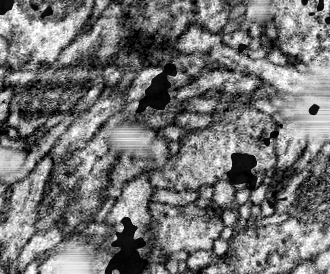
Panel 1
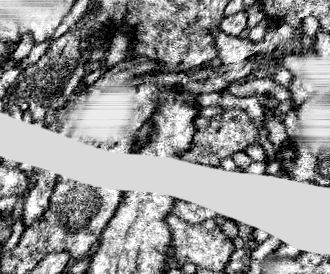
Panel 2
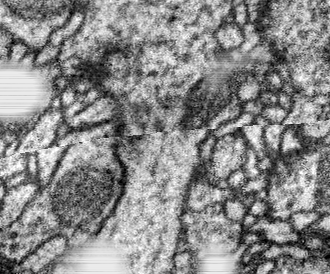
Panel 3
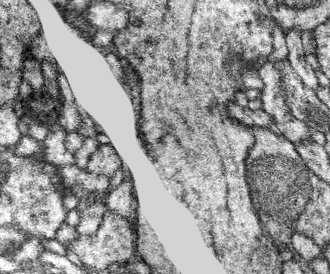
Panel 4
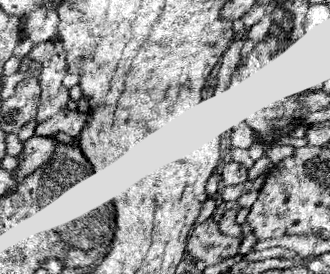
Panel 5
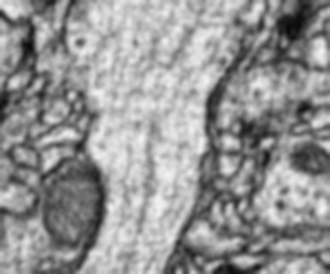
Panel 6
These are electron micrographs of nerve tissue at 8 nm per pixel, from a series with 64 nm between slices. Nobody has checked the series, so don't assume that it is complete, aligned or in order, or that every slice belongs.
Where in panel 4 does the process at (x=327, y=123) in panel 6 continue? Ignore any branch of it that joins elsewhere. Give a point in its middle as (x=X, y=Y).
(x=1, y=124)

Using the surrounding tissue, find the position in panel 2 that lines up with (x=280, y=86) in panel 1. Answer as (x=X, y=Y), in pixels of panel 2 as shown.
(x=294, y=53)

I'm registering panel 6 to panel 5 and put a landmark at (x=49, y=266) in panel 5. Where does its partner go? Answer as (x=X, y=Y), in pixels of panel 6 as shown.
(x=43, y=268)

